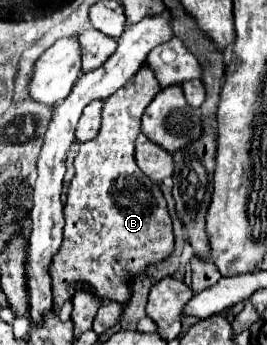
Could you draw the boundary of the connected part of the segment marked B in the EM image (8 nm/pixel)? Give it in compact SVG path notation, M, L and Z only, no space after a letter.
M141 67L129 81L103 101L101 129L97 137L79 145L79 153L73 159L75 175L69 181L67 201L63 207L65 215L65 235L61 249L55 253L49 265L51 291L53 291L53 313L57 313L65 301L71 301L77 291L91 291L101 301L117 301L123 307L131 299L131 281L137 279L149 265L161 263L171 257L175 249L175 237L171 227L171 217L167 211L167 201L149 177L141 173L133 157L133 145L141 133L141 115L149 101L159 93L157 79L149 73L149 67Z

